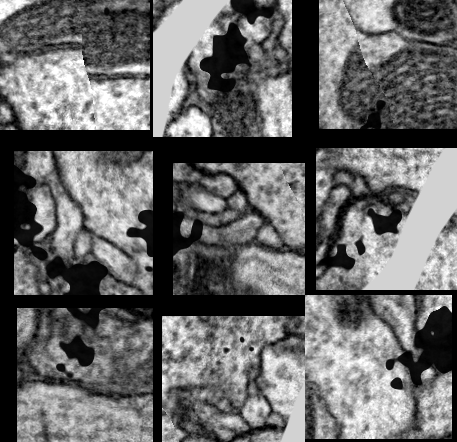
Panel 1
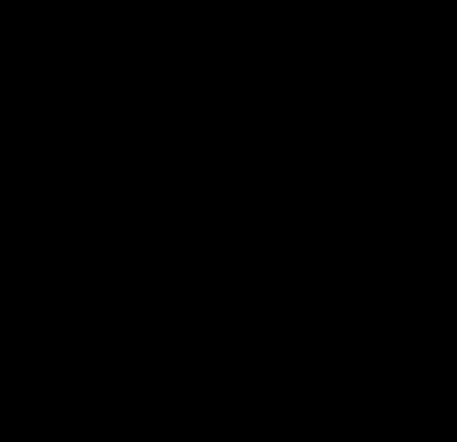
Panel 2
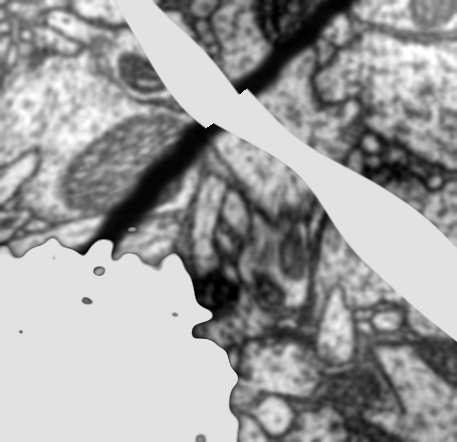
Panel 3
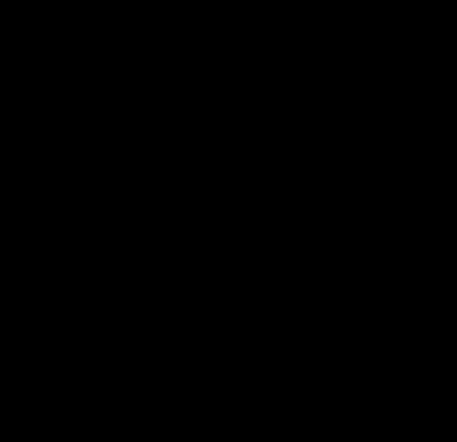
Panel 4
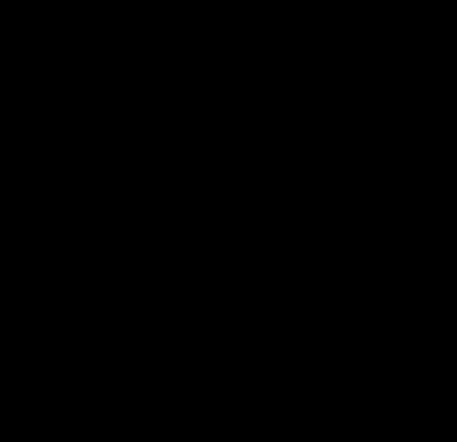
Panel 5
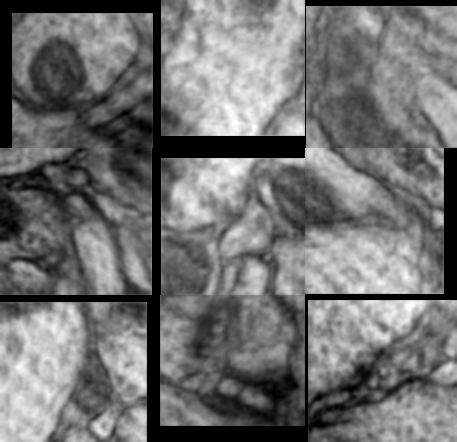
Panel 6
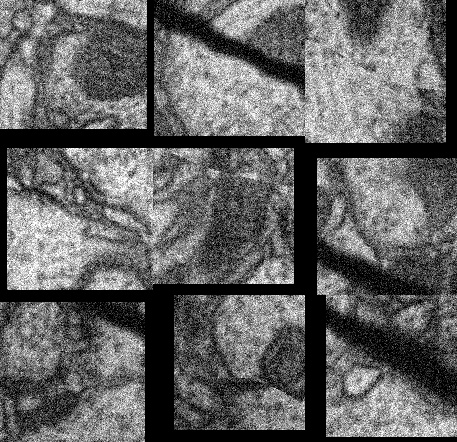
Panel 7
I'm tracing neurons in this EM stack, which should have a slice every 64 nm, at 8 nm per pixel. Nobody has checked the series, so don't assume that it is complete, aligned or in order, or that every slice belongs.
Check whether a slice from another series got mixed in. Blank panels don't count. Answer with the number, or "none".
none

